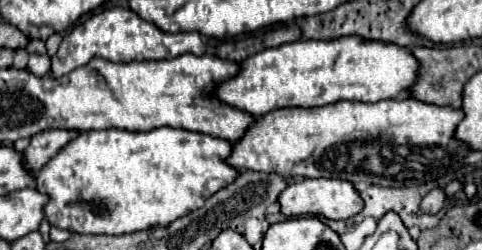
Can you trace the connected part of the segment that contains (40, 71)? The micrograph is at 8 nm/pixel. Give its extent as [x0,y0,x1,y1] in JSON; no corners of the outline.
[27,55,51,75]

